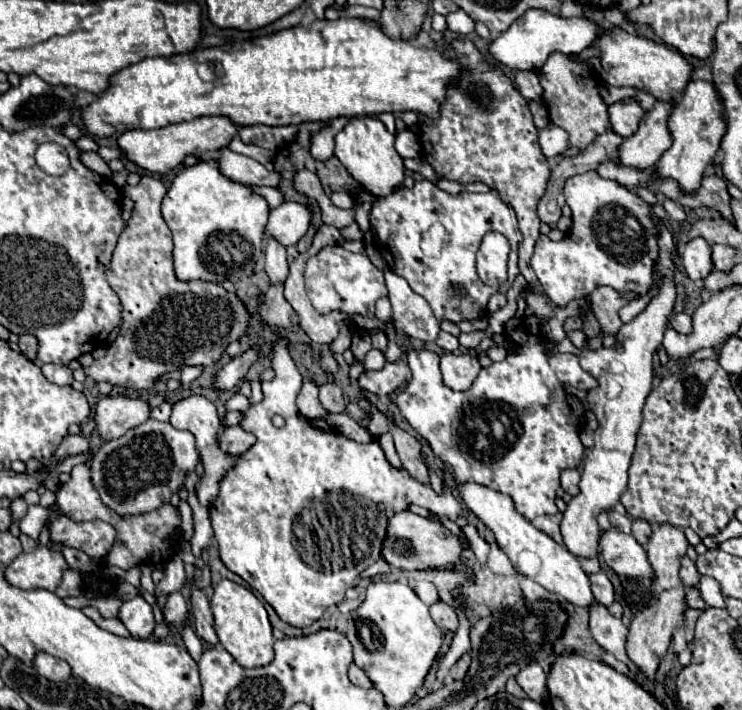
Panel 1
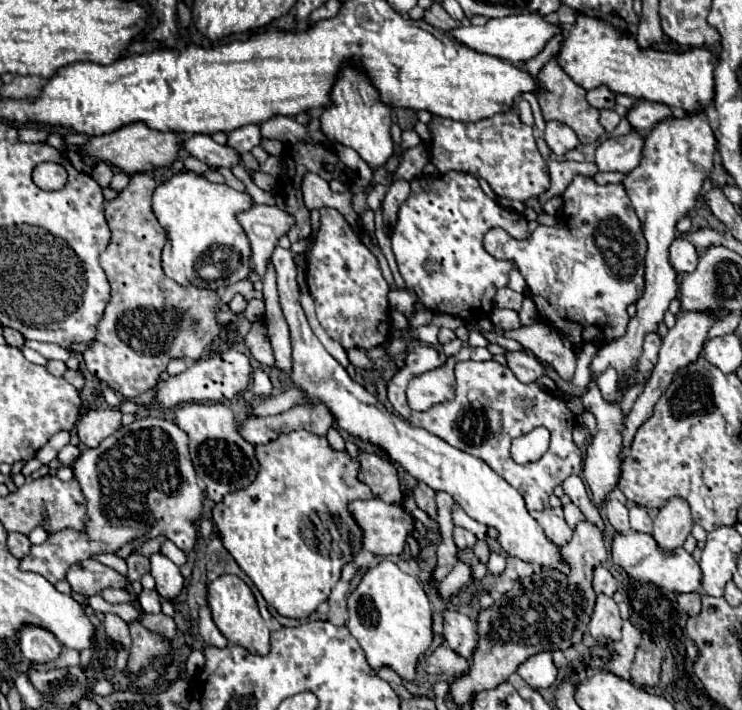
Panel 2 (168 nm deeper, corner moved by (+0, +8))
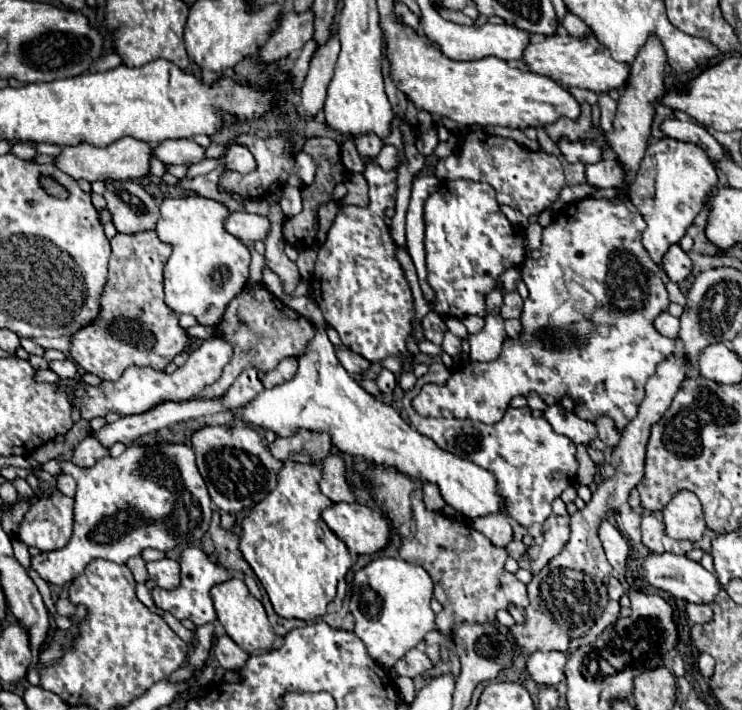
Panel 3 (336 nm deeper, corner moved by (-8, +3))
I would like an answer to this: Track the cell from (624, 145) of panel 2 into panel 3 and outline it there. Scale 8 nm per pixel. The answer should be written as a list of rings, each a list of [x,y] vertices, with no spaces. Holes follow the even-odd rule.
[[[612,154],[602,156],[600,162],[586,166],[586,182],[598,188],[616,188],[624,180],[624,172],[620,172],[620,164],[612,160]]]

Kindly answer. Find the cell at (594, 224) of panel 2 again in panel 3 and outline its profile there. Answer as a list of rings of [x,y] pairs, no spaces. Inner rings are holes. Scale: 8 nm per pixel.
[[[590,196],[564,206],[552,226],[546,226],[542,232],[542,256],[538,260],[526,260],[522,268],[522,280],[530,290],[520,316],[524,326],[522,338],[506,340],[502,354],[492,362],[468,362],[452,372],[444,384],[424,384],[420,394],[412,400],[416,412],[420,412],[420,416],[454,416],[492,424],[504,416],[514,396],[526,396],[534,390],[546,404],[560,402],[564,394],[570,394],[574,402],[582,402],[582,406],[574,406],[580,418],[594,422],[596,416],[604,414],[614,418],[618,430],[624,430],[636,416],[644,398],[646,380],[656,372],[658,362],[676,352],[676,340],[658,334],[652,326],[652,320],[666,310],[670,300],[662,282],[662,270],[642,246],[640,236],[644,228],[644,218],[630,200]],[[582,320],[588,320],[592,326],[582,326]]]

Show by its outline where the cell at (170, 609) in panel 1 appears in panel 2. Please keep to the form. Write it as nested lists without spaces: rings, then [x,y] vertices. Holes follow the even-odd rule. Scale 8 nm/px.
[[[154,553],[150,557],[150,565],[152,565],[152,577],[156,581],[156,589],[160,591],[162,597],[178,597],[184,589],[184,577],[180,573],[180,569],[164,555]]]

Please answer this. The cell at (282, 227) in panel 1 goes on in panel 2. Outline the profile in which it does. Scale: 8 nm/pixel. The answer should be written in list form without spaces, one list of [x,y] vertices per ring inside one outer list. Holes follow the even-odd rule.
[[[252,205],[248,211],[238,215],[238,223],[250,241],[254,269],[264,277],[266,259],[272,255],[278,239],[288,233],[288,227],[292,227],[292,215],[284,215],[278,207]]]

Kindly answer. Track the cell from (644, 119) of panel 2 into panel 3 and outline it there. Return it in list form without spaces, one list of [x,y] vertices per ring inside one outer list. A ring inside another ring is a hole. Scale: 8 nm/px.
[[[666,118],[660,124],[660,130],[664,132],[664,136],[670,136],[670,138],[676,138],[676,140],[682,140],[682,142],[692,142],[692,144],[702,146],[714,162],[718,162],[722,156],[726,156],[724,148],[712,138],[712,134],[704,126],[694,122],[694,120]]]

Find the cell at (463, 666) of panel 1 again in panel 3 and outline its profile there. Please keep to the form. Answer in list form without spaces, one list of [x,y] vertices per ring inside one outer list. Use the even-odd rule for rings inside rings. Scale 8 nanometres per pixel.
[[[418,648],[410,650],[410,652],[394,666],[394,670],[396,670],[400,676],[410,676],[410,678],[422,676],[424,672],[428,672],[428,670],[432,670],[432,668],[434,668],[434,664],[430,662],[430,658],[428,658],[422,650],[418,650]]]

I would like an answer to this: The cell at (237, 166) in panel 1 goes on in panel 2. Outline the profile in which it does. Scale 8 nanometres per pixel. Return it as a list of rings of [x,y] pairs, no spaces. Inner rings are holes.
[[[190,135],[190,137],[182,139],[180,147],[190,157],[196,157],[196,159],[204,161],[206,165],[230,169],[232,165],[240,163],[240,155],[236,155],[236,151],[232,151],[226,145],[218,145],[210,135]]]

